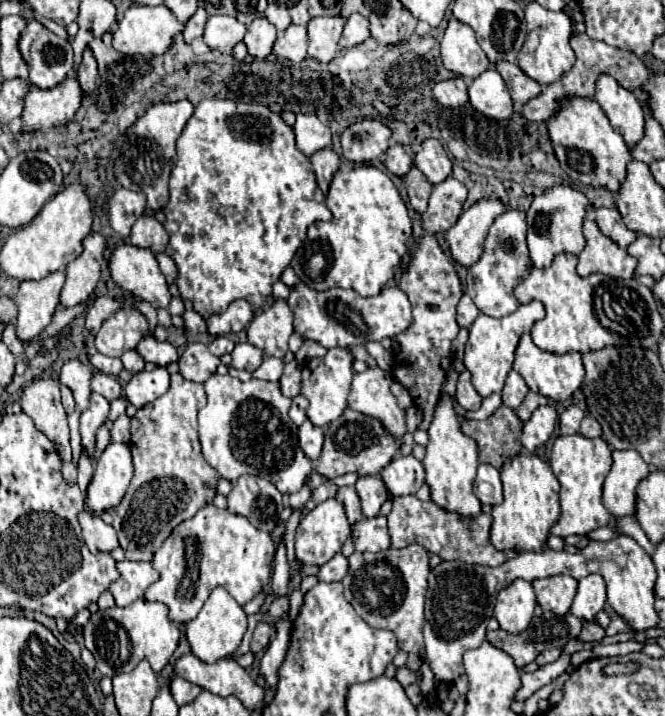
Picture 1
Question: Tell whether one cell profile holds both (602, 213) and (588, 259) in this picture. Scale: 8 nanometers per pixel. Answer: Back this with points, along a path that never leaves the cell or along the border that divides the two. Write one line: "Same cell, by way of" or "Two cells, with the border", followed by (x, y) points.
Two cells, with the border (593, 217), (599, 230), (605, 236), (617, 242), (624, 249), (627, 249)

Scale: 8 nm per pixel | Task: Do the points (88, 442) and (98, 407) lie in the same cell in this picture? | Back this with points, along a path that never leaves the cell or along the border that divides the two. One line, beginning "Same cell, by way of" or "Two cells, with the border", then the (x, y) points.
Same cell, by way of (93, 425)

